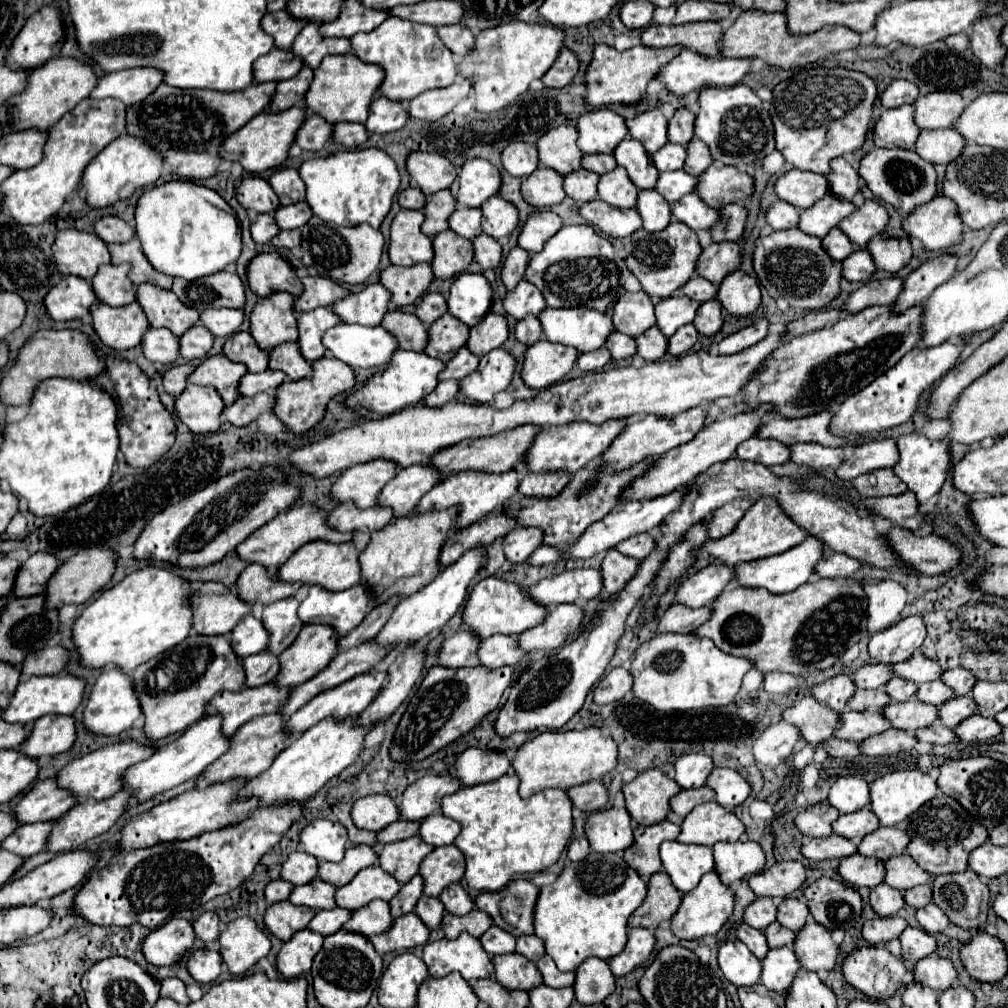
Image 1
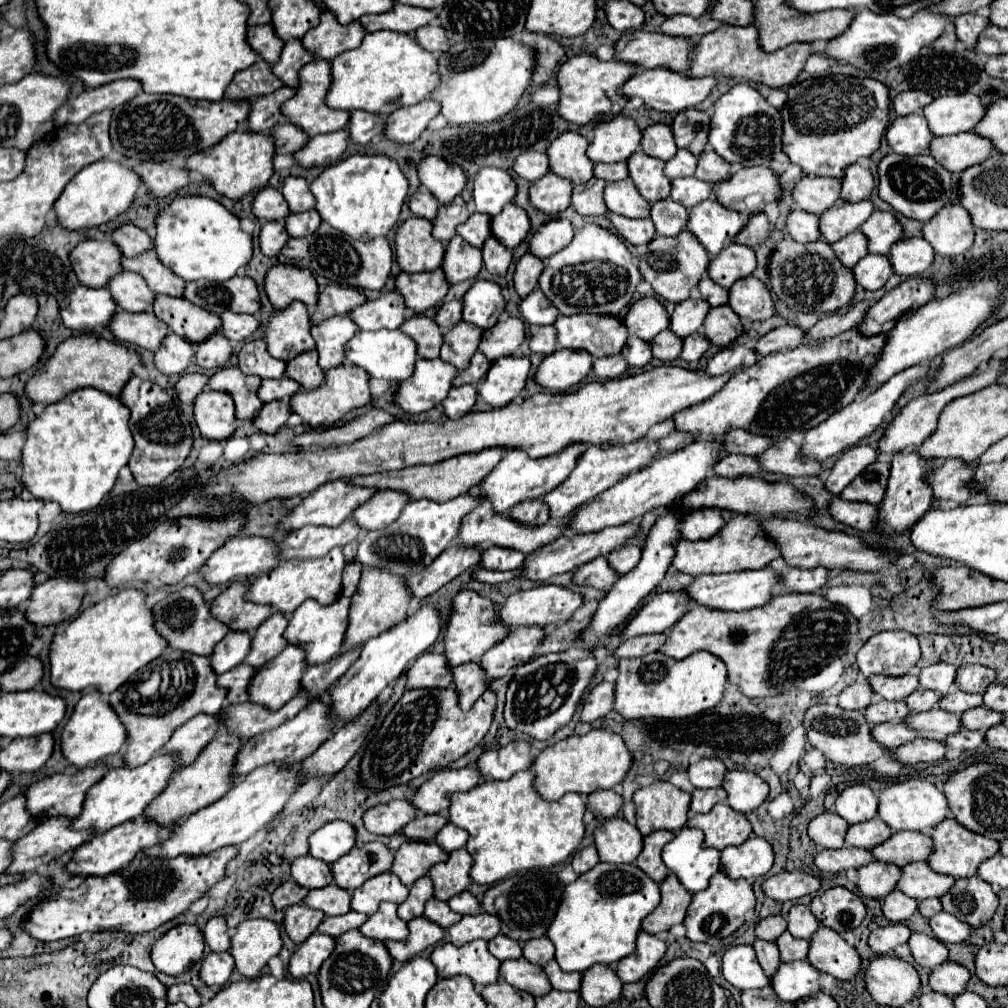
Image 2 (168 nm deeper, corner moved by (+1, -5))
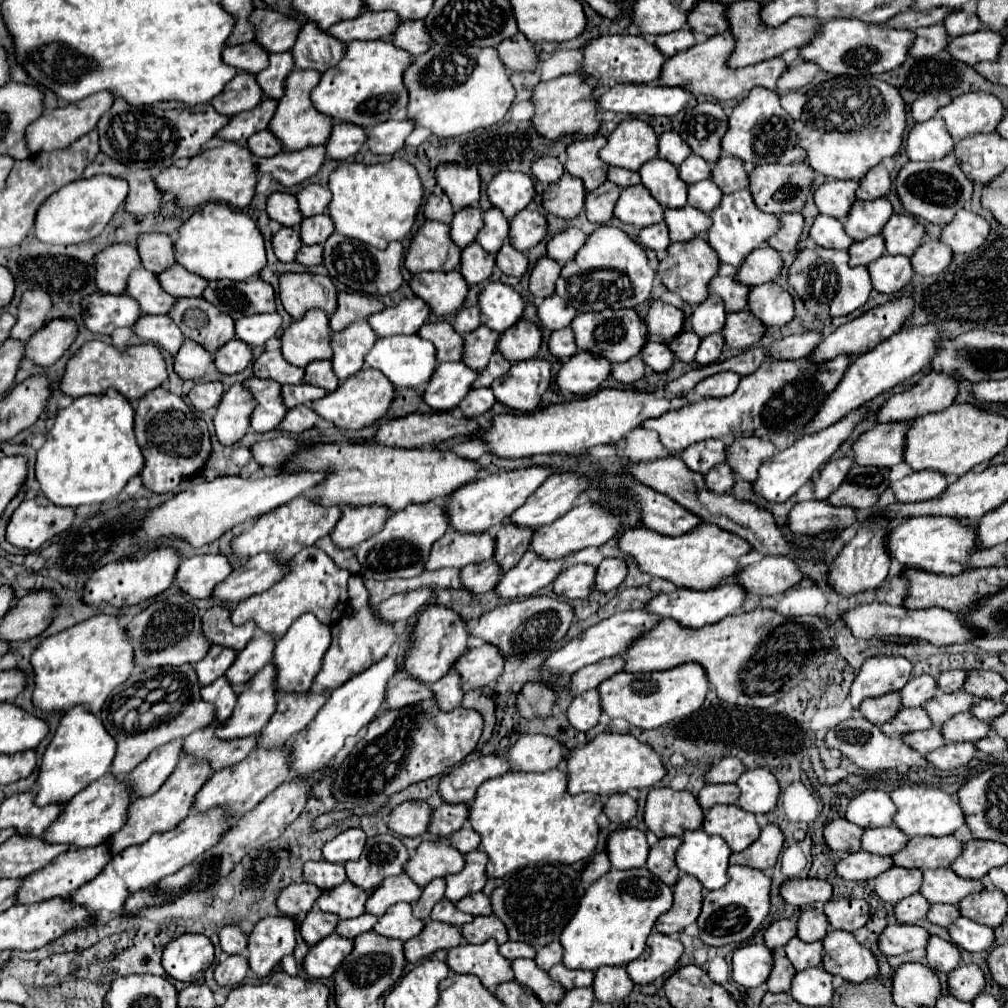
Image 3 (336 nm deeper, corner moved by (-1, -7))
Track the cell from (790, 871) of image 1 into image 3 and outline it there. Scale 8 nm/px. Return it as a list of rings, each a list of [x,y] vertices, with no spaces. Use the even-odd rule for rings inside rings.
[[[788,879],[780,887],[780,895],[786,903],[802,907],[802,905],[812,905],[816,901],[826,903],[832,897],[832,887],[830,883],[822,879]]]

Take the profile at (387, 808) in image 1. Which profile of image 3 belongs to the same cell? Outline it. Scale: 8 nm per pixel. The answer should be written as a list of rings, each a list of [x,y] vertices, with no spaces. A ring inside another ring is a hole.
[[[404,801],[396,805],[388,819],[388,829],[400,837],[418,837],[426,833],[432,809],[426,801]]]

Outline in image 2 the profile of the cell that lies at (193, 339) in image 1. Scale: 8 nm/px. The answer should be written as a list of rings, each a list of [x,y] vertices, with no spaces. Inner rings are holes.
[[[214,333],[212,337],[196,345],[196,363],[202,369],[220,369],[230,361],[230,357],[232,357],[232,345],[220,333]]]

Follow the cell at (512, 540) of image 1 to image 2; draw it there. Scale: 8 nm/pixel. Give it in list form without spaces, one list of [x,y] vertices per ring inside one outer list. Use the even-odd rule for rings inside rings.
[[[490,547],[480,553],[480,567],[494,571],[514,571],[522,565],[522,561],[524,561],[524,553],[514,549]]]

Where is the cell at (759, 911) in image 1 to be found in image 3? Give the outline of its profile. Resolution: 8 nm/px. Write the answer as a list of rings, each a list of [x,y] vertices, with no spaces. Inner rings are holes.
[[[780,919],[770,923],[770,927],[764,931],[764,943],[768,949],[782,949],[794,935],[796,935],[796,921]]]

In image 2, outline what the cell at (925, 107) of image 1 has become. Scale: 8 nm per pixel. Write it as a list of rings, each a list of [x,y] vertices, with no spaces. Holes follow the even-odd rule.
[[[950,93],[938,97],[924,107],[924,117],[928,119],[930,131],[934,135],[956,135],[962,131],[972,131],[984,117],[986,107],[980,97],[972,93]]]

